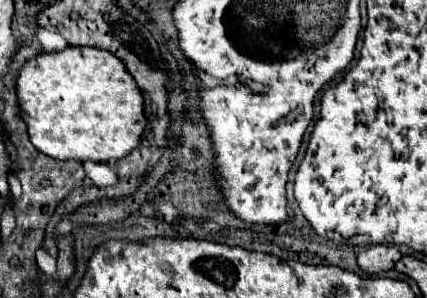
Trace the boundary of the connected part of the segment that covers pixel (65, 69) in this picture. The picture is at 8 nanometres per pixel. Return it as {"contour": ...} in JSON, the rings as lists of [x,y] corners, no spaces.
{"contour":[[[69,45],[57,53],[39,53],[19,69],[17,103],[37,151],[75,161],[119,161],[129,155],[147,127],[143,95],[125,65],[107,51]]]}

